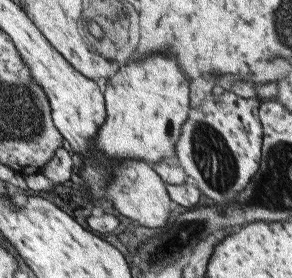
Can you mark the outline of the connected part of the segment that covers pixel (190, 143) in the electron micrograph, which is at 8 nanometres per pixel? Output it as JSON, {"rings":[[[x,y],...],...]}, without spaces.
{"rings":[[[225,91],[217,96],[210,93],[199,107],[190,108],[190,117],[182,128],[182,137],[176,143],[176,155],[182,168],[189,177],[197,181],[197,187],[203,195],[213,199],[217,205],[229,204],[250,183],[260,166],[262,158],[262,123],[258,108],[261,99],[243,98],[234,92]]]}

